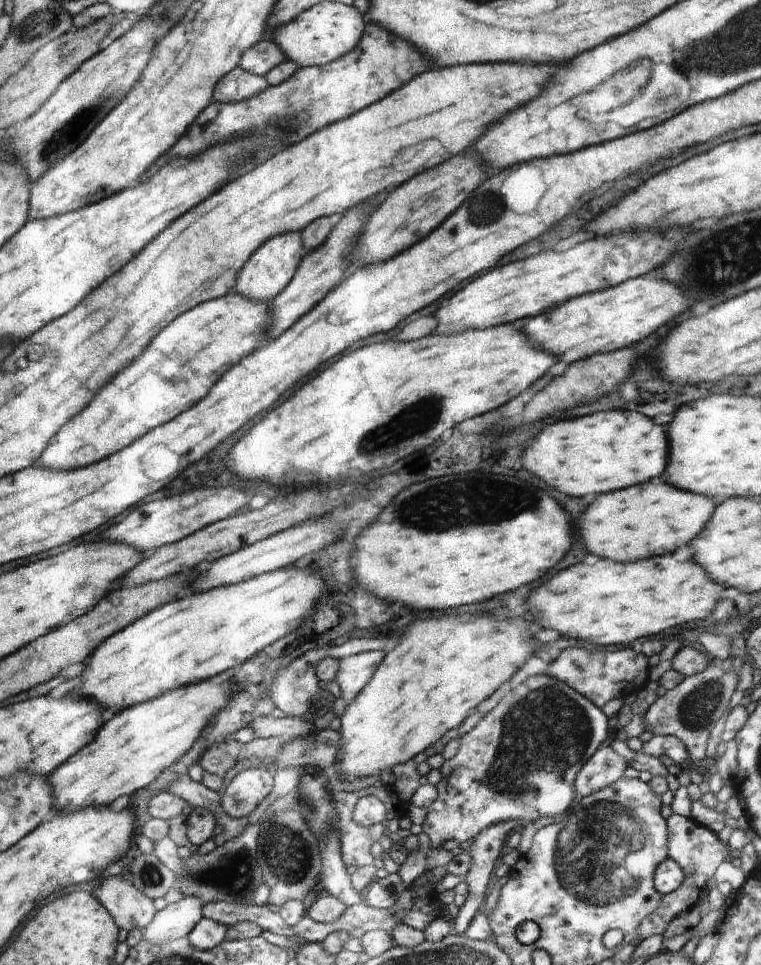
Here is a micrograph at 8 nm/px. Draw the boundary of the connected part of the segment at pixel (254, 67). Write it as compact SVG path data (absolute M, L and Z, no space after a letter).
M267 31L254 46L245 52L239 67L246 72L263 77L271 68L286 60L288 59L285 54L273 41L271 32Z

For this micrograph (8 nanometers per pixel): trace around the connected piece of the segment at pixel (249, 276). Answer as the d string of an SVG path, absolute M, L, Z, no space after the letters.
M300 231L280 234L270 238L254 251L246 261L244 268L237 278L234 292L255 301L271 301L278 293L288 286L294 276L302 257L309 252L303 246L303 237Z

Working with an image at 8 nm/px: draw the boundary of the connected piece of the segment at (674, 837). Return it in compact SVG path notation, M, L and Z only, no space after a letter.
M667 813L667 855L675 860L684 871L683 883L674 891L661 895L660 906L651 914L642 919L638 925L641 940L654 934L663 934L670 921L684 910L698 904L702 892L709 884L708 880L714 876L714 872L724 860L724 847L718 835L708 827L697 825L690 818L684 818L677 814Z

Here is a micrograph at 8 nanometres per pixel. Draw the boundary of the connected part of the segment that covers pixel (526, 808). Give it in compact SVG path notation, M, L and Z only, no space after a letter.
M530 675L522 677L514 685L508 688L508 692L501 698L501 701L465 735L458 738L458 753L449 760L445 760L439 768L441 772L441 780L435 786L437 788L436 800L429 806L426 819L422 825L422 830L428 834L431 842L430 849L440 849L447 840L455 840L461 846L466 847L472 840L476 838L484 829L488 828L492 823L503 820L515 820L518 822L532 822L538 817L543 816L562 816L572 806L575 798L575 778L582 765L601 747L600 745L608 736L608 720L609 718L598 708L590 699L582 696L566 683L559 681L557 678L544 675Z

